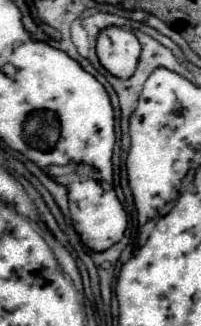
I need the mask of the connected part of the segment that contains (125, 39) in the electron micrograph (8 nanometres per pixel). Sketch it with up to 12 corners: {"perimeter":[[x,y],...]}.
{"perimeter":[[106,27],[96,55],[112,75],[136,71],[140,43],[132,31]]}

